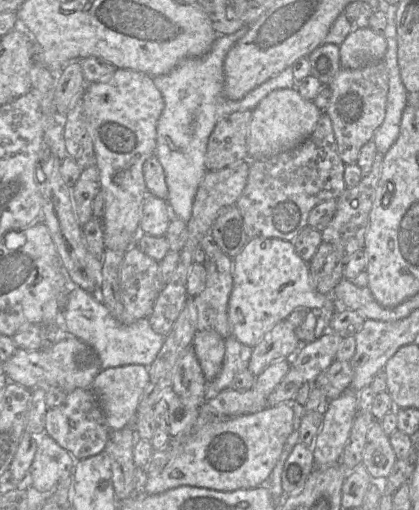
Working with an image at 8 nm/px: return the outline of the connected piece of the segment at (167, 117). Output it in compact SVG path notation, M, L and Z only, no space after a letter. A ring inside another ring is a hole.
M244 26L230 35L218 35L206 54L186 59L170 72L153 77L153 82L162 94L165 103L157 123L155 155L165 172L169 191L166 202L184 222L188 222L192 215L197 189L207 172L206 149L216 124L231 113L252 111L274 90L296 87L292 68L288 67L239 100L231 100L225 96L223 91L225 57L233 45L244 36L248 27Z

